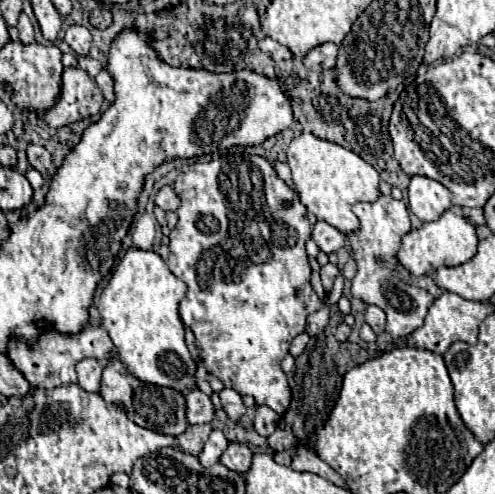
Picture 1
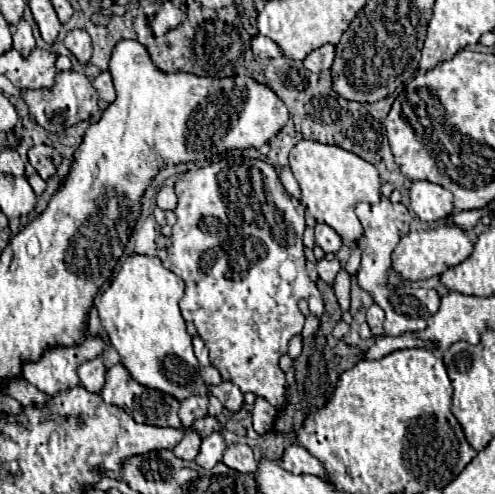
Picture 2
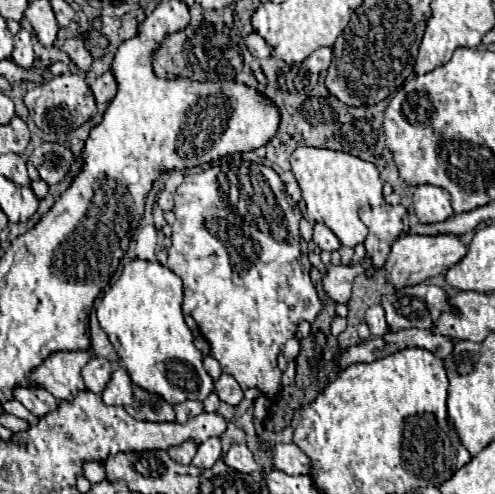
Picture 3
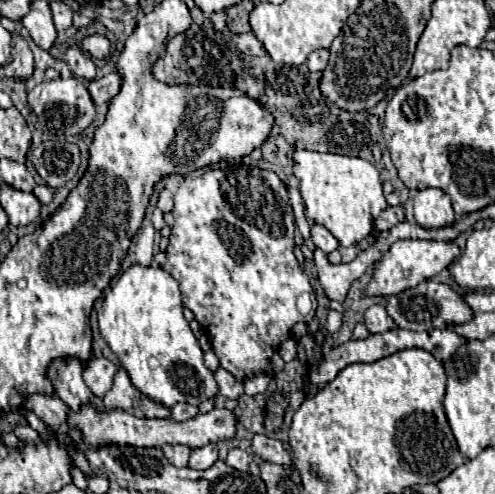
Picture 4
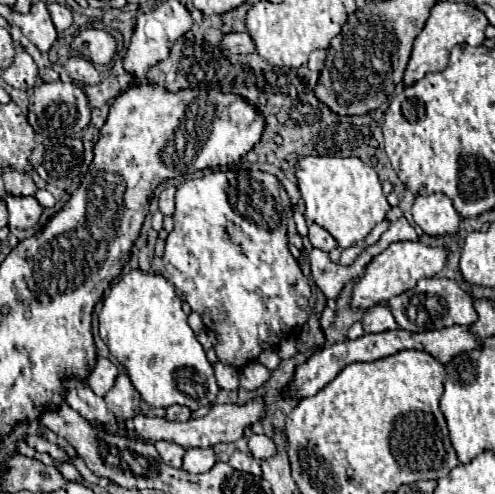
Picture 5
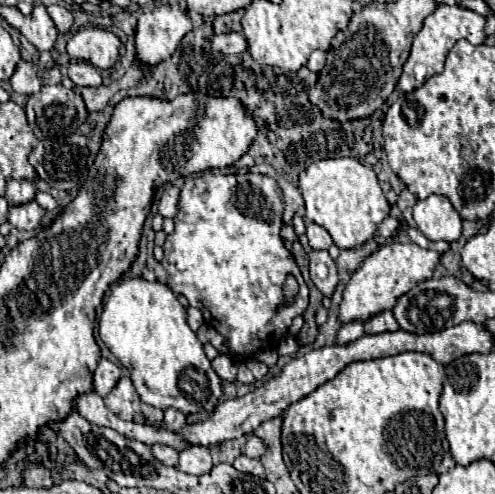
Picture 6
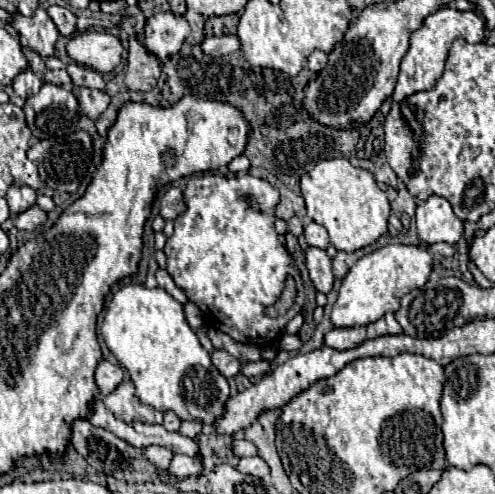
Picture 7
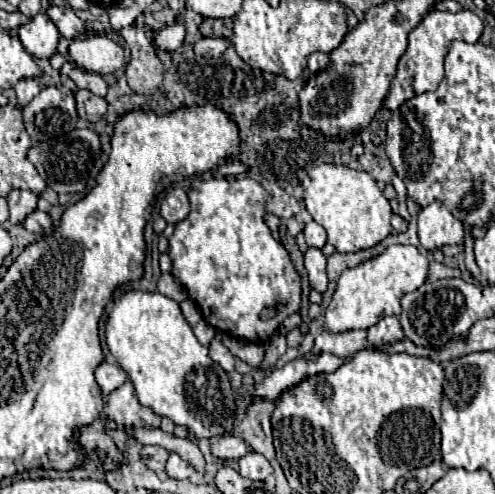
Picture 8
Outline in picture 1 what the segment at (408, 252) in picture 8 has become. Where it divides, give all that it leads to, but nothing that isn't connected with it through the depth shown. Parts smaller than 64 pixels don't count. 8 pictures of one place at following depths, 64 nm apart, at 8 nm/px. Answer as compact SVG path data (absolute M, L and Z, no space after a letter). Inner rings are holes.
M446 210L436 222L424 222L420 228L410 230L402 238L398 260L414 276L422 276L422 274L432 274L440 266L460 266L468 262L476 254L476 250L478 250L476 226L468 222L462 214L454 210Z

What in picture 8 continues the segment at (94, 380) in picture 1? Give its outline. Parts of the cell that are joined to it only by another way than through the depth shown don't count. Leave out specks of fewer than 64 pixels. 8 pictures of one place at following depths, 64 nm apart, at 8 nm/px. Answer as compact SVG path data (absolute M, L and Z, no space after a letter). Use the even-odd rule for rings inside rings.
M102 362L96 368L96 382L102 388L102 394L108 396L110 392L114 392L120 384L124 384L128 378L128 374L120 368L120 366L112 366L108 362Z

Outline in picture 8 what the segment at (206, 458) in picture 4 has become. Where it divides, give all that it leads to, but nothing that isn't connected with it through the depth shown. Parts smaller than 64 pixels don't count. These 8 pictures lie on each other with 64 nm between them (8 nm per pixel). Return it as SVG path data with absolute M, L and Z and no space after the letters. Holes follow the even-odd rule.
M170 454L168 458L168 464L166 464L166 472L170 478L190 478L196 470L192 468L192 464L188 464L184 458L180 458L178 454Z

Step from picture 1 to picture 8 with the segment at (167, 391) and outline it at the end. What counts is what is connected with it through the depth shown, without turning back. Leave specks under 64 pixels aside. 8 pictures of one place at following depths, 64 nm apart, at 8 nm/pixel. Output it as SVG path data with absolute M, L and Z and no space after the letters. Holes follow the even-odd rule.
M126 380L118 390L106 396L104 412L108 418L116 420L118 424L134 424L134 426L148 426L156 428L160 424L160 416L150 408L144 408L136 394L130 380Z

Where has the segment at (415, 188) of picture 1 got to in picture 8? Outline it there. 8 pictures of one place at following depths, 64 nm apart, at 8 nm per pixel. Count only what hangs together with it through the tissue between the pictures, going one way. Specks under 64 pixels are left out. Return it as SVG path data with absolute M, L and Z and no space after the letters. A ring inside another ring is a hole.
M434 200L418 214L418 238L426 250L436 250L444 244L462 244L464 224L452 216L446 204Z

